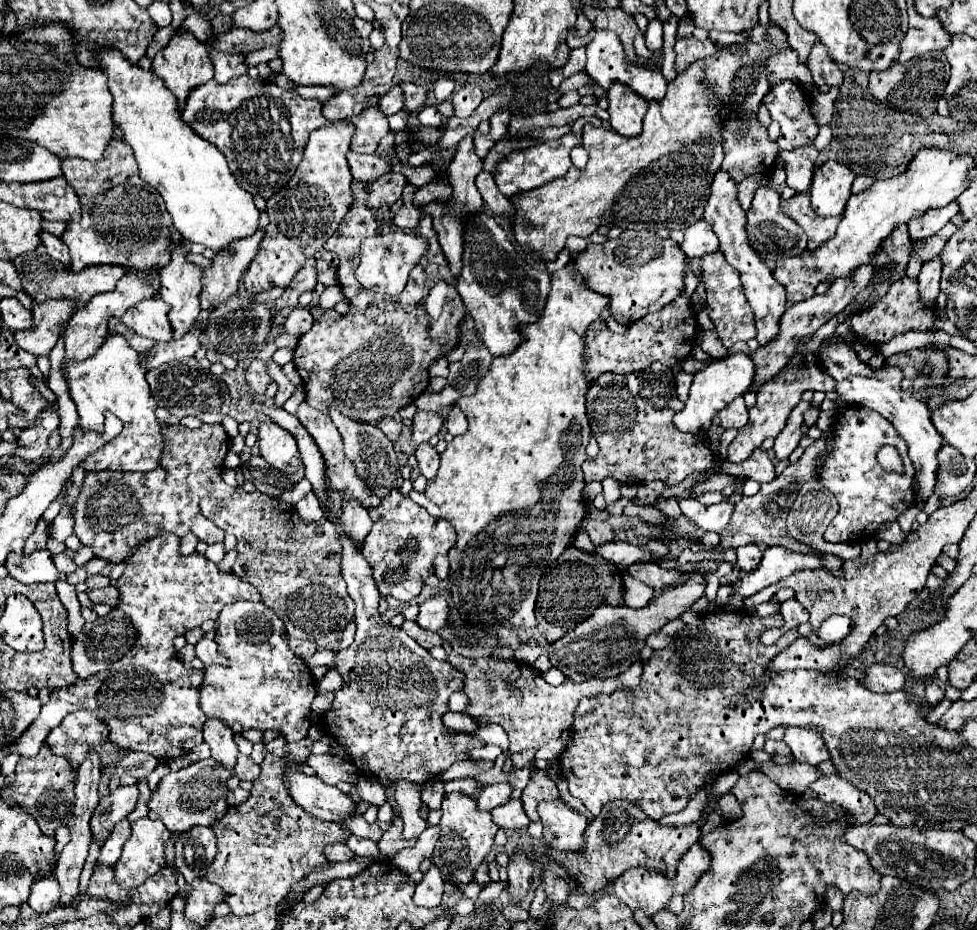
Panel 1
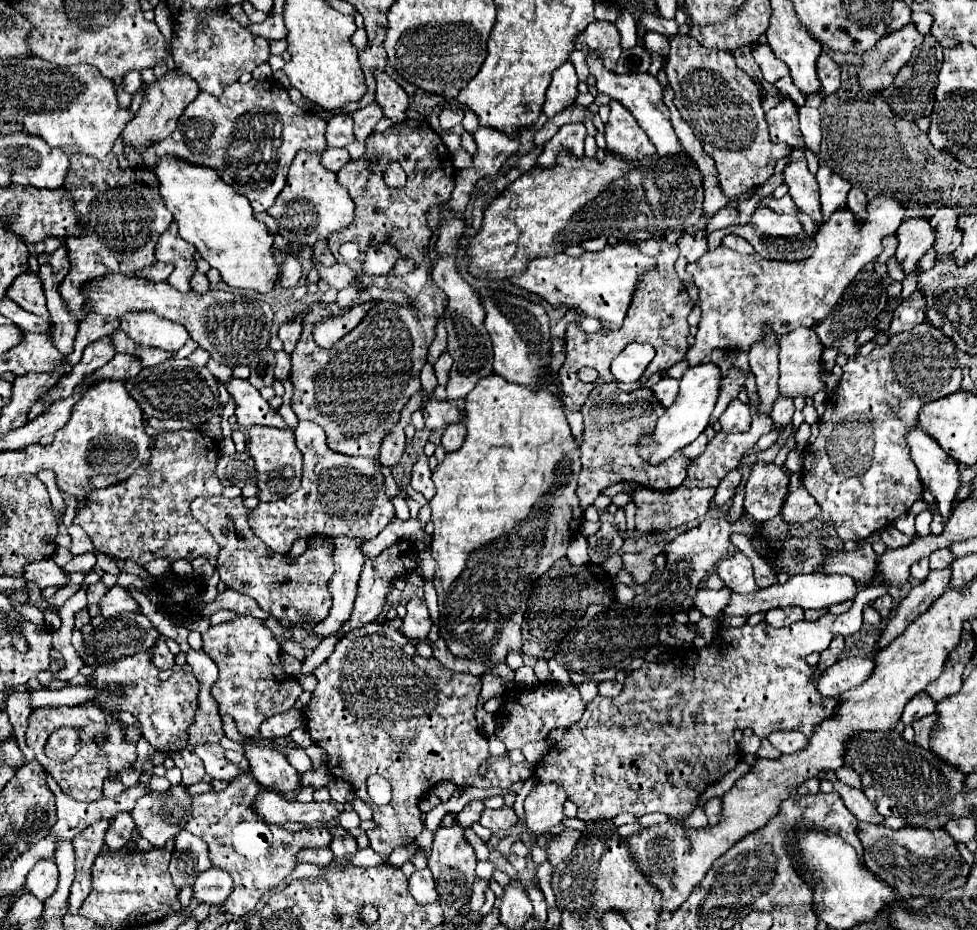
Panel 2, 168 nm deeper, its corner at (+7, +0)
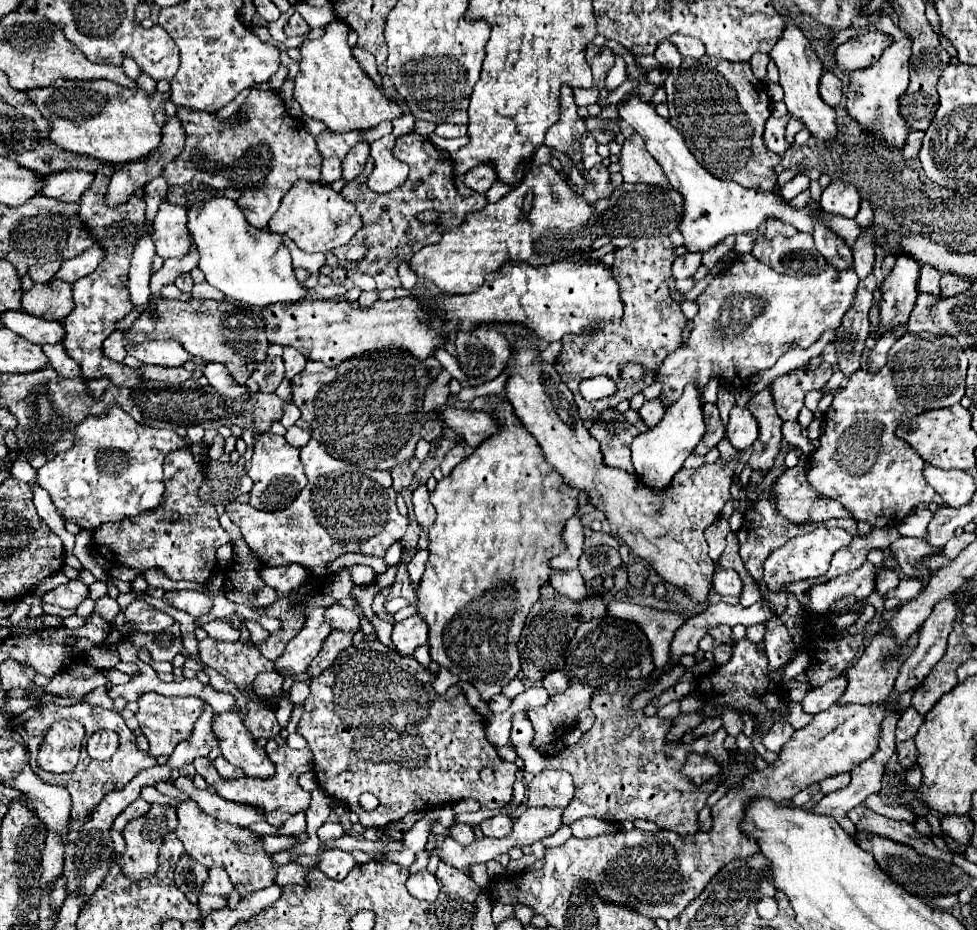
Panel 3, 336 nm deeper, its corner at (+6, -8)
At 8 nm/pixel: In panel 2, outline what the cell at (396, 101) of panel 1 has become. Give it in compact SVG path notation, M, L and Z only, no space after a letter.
M371 102L371 104L367 104L365 108L359 108L359 110L355 110L355 112L349 114L349 116L351 116L353 122L355 122L353 132L355 132L357 142L365 142L365 140L371 136L375 124L383 118L381 108L379 108L377 102Z

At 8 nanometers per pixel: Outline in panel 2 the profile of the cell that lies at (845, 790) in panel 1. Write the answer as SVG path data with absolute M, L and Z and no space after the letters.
M821 780L819 784L821 792L839 792L845 806L851 810L851 814L855 814L857 820L861 822L871 822L871 824L883 824L883 816L877 812L877 806L863 794L863 790L859 788L851 788L839 780L831 782L831 780Z

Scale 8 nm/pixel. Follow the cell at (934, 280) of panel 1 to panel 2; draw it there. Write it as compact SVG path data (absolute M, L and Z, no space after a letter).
M915 290L909 298L905 298L901 302L901 306L893 312L893 318L891 318L891 326L889 330L885 332L887 336L893 336L893 334L899 334L899 332L905 332L905 330L911 330L913 326L921 324L925 320L925 298L919 290Z

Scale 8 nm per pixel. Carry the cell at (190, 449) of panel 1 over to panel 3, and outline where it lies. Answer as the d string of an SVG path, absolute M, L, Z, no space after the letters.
M184 446L184 450L172 450L168 452L166 460L164 460L164 484L166 484L166 492L162 496L162 504L150 512L132 516L132 518L124 518L120 522L108 522L102 524L98 528L92 530L92 538L94 538L94 548L100 556L108 556L110 554L110 562L120 564L120 566L128 566L134 570L148 570L148 568L162 568L166 572L168 578L172 580L192 580L198 584L204 584L208 580L208 576L216 570L216 550L222 544L230 542L230 534L218 524L218 514L214 510L214 506L210 502L200 500L198 490L200 490L200 482L204 480L204 464L194 460L194 454L190 450L190 446Z

